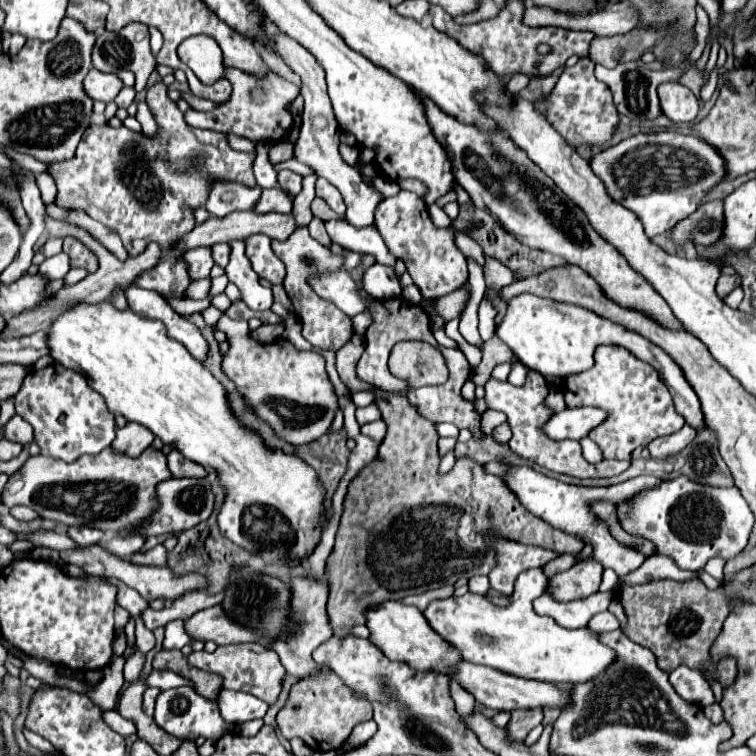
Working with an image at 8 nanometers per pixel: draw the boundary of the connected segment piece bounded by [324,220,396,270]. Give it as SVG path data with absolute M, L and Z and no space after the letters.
M328 220L324 222L324 226L332 242L344 248L350 248L354 252L372 254L376 262L382 262L384 266L390 266L396 270L396 258L388 252L388 246L384 244L380 232L374 226L356 228L356 226L350 226L348 220Z

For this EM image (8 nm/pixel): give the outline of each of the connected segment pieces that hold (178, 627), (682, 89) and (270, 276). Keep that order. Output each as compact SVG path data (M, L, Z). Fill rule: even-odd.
M172 620L166 624L166 638L164 638L166 650L180 650L190 642L192 642L192 636L186 632L182 620Z
M664 82L658 86L658 96L664 114L672 122L692 122L698 114L698 98L690 88L678 82Z
M264 234L250 236L246 240L246 256L252 262L252 268L260 278L270 280L272 284L282 284L284 264L274 256L268 236Z

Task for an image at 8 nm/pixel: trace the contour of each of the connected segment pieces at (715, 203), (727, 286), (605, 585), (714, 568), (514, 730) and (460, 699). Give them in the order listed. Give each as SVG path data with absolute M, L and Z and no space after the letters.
M712 200L674 226L674 240L692 240L696 244L714 244L724 230L724 200Z
M734 274L734 276L720 276L718 280L718 286L716 286L716 292L720 298L724 298L728 292L732 292L734 288L738 288L742 284L742 276L740 274Z
M606 568L606 570L604 570L602 584L600 584L600 592L612 592L612 588L616 586L616 582L618 582L616 572L612 572L612 568Z
M718 556L712 558L712 560L708 560L708 564L704 566L704 570L706 570L710 576L714 576L716 580L720 580L720 576L722 576L722 568L724 568L724 560L720 560Z
M540 708L514 710L510 726L508 726L508 736L512 740L524 740L528 736L528 732L542 722L542 718L544 718L544 714Z
M456 682L454 684L450 684L450 696L452 696L452 700L454 700L454 704L456 704L456 710L460 712L460 714L470 714L472 712L472 708L474 708L474 696L470 696L464 688L460 688Z

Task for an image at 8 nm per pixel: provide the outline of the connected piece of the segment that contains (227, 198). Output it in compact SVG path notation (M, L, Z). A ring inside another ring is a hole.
M214 180L208 186L208 200L204 208L210 212L210 216L224 218L234 210L252 210L254 204L260 200L262 188L260 186L246 186L226 180Z

